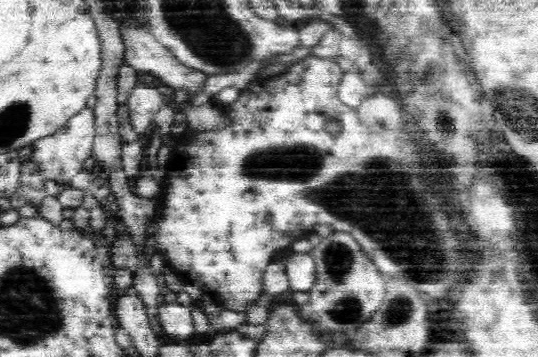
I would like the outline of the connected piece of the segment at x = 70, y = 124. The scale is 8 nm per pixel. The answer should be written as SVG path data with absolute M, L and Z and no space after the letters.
M83 108L80 112L71 116L65 127L62 127L58 132L37 140L32 145L30 160L41 168L41 173L47 181L55 181L58 185L69 183L83 170L83 163L92 156L95 134L94 111L91 108Z

